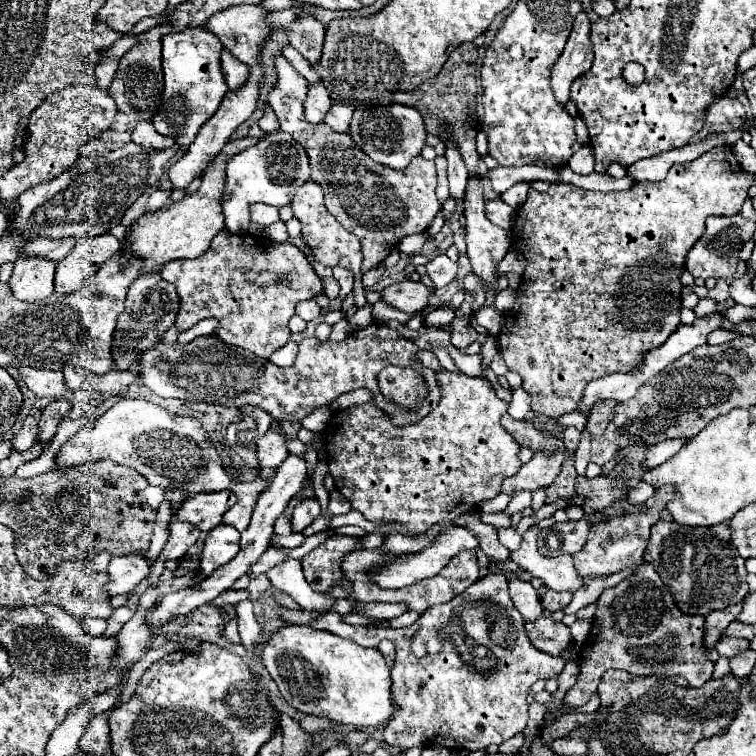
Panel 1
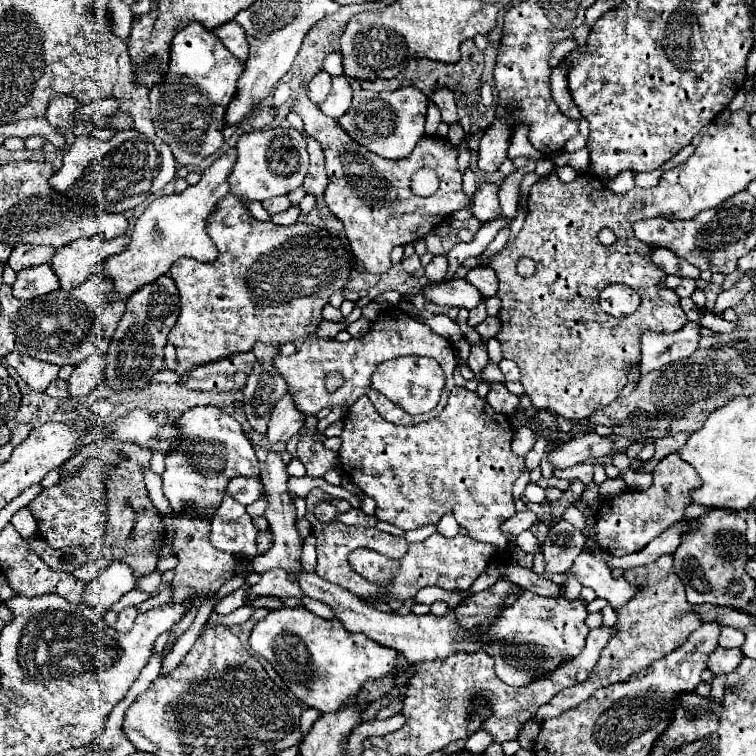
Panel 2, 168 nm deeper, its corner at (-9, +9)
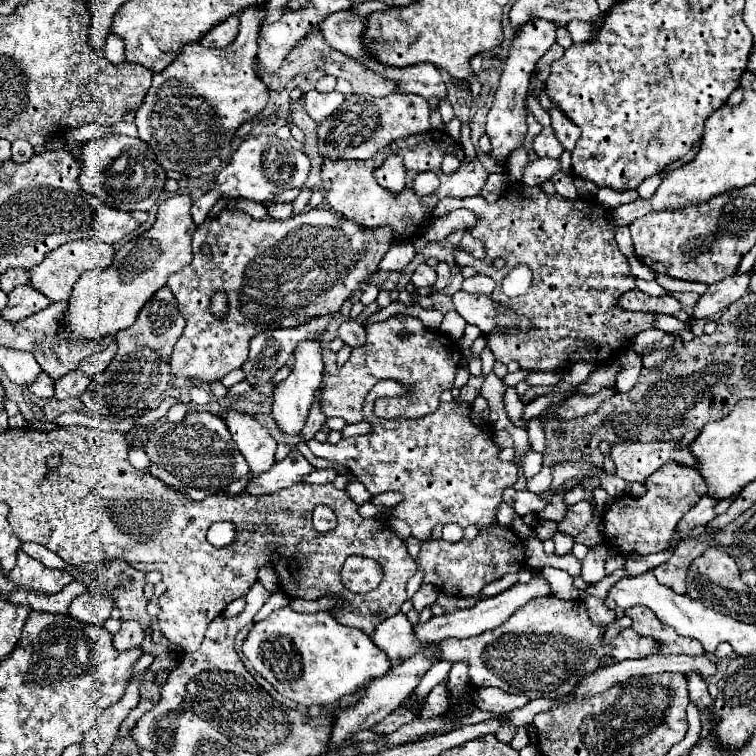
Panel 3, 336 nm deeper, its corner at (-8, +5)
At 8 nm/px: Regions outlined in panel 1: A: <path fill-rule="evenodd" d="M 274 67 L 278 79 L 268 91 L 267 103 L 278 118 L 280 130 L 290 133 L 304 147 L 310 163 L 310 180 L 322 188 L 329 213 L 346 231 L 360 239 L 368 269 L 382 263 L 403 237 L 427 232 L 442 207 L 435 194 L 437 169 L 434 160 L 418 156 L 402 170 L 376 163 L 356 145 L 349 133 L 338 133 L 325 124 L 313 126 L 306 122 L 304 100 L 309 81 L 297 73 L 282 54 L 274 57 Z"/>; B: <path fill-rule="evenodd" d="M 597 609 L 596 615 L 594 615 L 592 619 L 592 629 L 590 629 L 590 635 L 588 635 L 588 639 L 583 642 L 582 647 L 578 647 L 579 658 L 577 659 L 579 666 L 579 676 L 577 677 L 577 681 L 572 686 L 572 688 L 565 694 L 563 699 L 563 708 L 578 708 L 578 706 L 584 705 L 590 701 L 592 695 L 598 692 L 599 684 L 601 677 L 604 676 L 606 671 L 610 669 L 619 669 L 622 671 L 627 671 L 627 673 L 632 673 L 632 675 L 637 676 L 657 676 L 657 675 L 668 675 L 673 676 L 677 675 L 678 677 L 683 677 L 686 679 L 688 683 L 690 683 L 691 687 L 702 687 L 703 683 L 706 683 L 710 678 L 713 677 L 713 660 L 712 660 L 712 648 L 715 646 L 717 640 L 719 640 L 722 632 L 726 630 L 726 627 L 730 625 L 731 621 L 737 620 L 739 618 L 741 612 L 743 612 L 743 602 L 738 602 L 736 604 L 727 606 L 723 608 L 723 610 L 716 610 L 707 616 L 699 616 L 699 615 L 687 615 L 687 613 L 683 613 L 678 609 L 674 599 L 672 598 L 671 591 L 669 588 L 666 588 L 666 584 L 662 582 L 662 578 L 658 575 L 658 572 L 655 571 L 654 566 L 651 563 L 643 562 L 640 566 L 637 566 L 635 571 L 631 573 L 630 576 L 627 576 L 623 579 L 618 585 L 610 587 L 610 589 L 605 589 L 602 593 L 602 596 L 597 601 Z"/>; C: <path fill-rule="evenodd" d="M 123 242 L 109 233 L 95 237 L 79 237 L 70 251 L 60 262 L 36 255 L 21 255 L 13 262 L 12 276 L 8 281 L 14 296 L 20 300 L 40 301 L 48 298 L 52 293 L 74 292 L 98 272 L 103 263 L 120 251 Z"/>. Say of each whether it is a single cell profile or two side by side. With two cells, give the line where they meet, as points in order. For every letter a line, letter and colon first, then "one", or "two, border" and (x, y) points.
A: one
B: two, border (705, 616), (705, 639), (706, 643), (712, 647)
C: two, border (58, 262), (53, 279), (55, 291)

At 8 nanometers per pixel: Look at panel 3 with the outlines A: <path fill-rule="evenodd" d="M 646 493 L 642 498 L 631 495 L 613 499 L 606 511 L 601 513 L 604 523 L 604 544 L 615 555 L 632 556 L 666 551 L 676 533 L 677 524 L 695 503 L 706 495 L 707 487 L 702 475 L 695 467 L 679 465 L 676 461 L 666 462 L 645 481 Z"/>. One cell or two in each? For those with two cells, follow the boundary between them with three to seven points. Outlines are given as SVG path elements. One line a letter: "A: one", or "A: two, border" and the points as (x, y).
A: one

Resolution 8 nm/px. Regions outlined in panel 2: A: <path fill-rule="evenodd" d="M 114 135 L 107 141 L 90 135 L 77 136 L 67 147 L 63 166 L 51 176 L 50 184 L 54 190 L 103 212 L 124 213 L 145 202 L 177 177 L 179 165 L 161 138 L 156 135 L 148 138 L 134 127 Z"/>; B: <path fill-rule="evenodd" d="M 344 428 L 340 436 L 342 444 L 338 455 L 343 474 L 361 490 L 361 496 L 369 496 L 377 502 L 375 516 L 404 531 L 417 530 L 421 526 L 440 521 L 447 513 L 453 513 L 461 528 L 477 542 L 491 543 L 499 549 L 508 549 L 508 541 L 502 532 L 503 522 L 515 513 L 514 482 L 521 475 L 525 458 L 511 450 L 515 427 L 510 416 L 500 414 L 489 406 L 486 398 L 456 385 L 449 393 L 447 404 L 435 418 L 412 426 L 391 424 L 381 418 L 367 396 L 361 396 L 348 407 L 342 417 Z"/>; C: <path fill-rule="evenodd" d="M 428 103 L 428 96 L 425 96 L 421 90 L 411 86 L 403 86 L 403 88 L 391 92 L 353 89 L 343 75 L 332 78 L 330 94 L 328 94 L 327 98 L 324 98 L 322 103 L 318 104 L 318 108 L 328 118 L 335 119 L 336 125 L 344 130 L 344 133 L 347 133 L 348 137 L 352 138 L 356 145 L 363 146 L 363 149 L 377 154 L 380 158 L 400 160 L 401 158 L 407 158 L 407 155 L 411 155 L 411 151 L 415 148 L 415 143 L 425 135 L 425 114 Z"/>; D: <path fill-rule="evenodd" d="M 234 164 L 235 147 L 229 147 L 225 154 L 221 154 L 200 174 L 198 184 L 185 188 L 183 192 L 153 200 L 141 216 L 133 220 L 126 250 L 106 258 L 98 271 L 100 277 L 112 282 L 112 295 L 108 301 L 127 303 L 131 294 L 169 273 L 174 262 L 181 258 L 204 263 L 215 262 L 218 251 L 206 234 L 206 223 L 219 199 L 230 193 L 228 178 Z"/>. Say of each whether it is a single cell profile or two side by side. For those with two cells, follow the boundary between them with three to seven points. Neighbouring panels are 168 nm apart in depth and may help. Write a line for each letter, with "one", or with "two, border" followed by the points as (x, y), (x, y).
A: one
B: one
C: two, border (354, 89), (349, 107), (336, 121)
D: one

